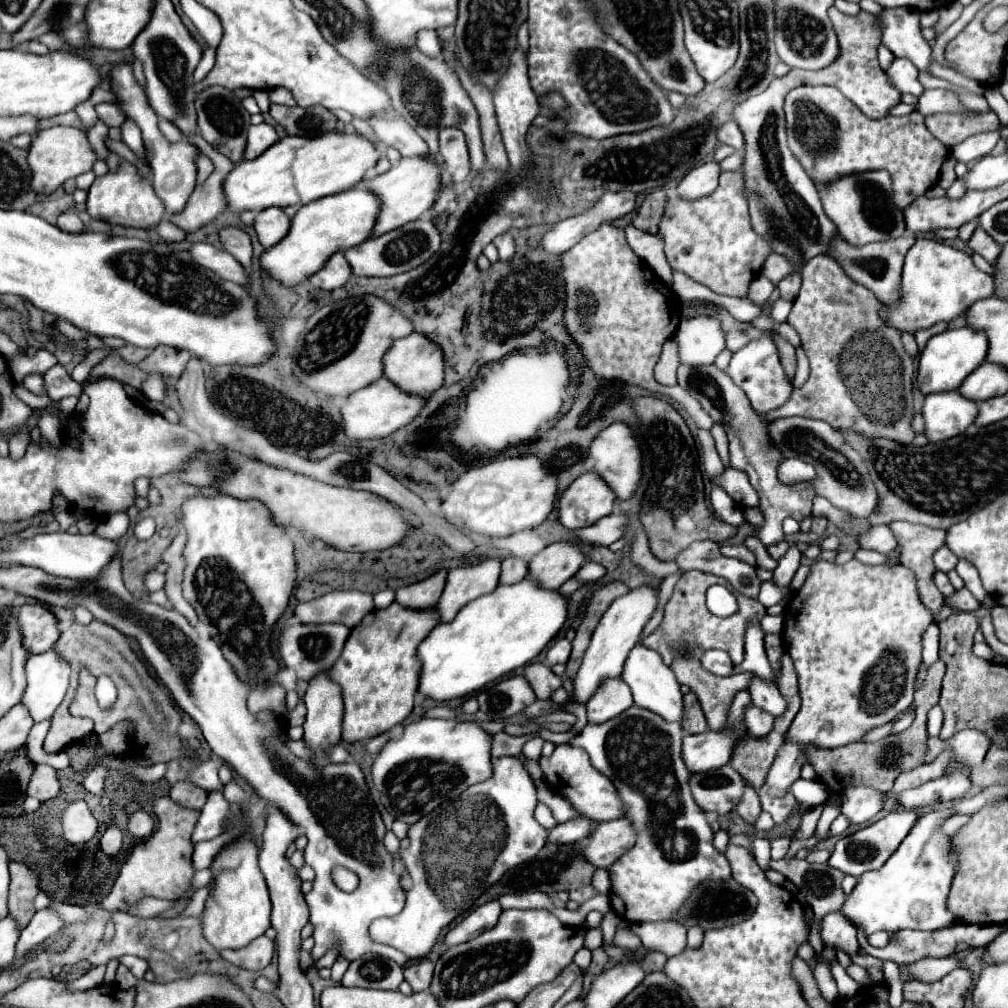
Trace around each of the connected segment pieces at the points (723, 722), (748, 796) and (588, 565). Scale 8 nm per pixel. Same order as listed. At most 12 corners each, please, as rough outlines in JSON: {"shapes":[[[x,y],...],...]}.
{"shapes":[[[692,653],[674,657],[680,685],[696,693],[708,727],[728,729],[728,713],[750,675],[714,677]],[[748,781],[736,811],[744,821],[754,823],[760,809],[758,793]],[[586,561],[574,579],[588,583],[600,579],[606,569]]]}

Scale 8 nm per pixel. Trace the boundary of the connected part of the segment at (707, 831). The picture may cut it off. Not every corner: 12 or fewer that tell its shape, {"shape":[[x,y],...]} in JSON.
{"shape":[[632,705],[570,741],[636,833],[608,869],[628,923],[732,879],[688,789],[682,727]]}

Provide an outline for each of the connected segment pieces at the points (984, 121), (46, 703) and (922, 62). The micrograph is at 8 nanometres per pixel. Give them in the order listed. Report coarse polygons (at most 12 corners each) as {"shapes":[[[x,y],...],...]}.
{"shapes":[[[930,115],[928,131],[948,147],[996,129],[998,115]],[[54,651],[30,655],[20,705],[50,719],[66,695],[70,665]],[[906,7],[880,13],[882,45],[928,73],[932,49],[920,13]]]}

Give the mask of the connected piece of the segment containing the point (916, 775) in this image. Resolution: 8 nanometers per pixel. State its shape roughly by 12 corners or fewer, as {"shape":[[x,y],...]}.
{"shape":[[950,751],[930,765],[900,773],[892,793],[918,787],[944,773]]}

